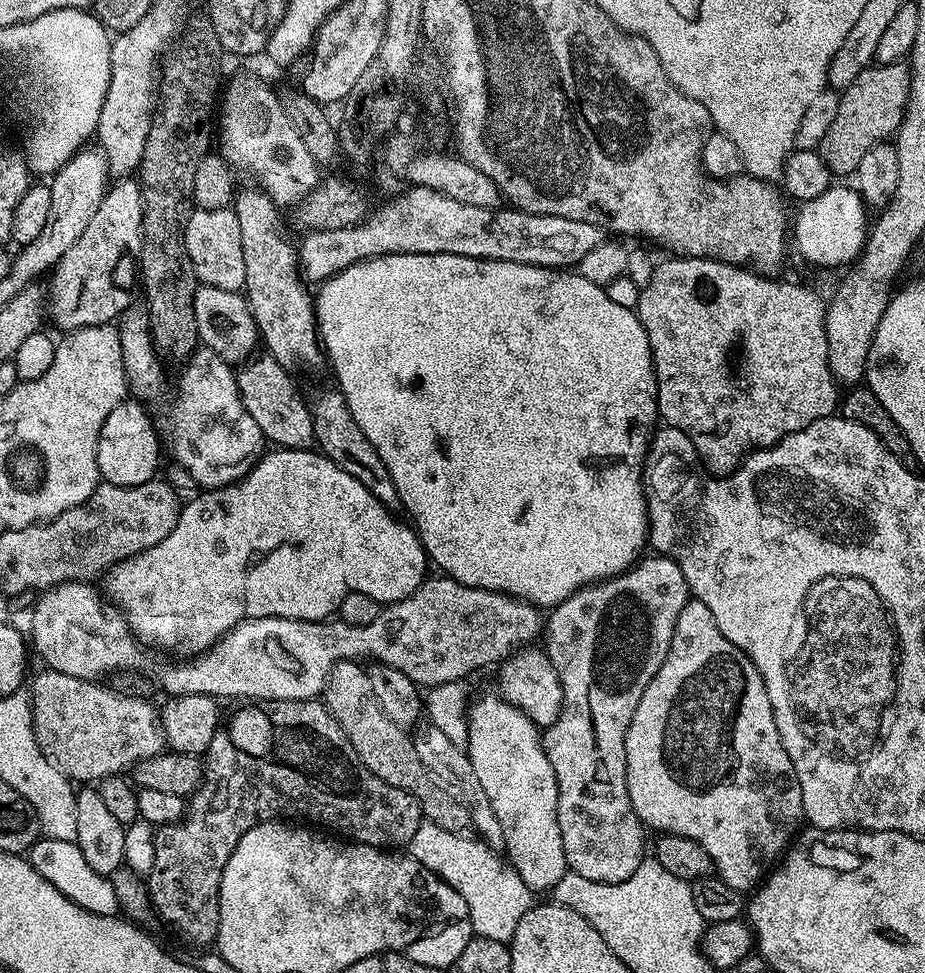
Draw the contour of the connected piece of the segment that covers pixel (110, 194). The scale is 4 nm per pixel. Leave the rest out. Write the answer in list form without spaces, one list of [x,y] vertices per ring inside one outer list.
[[[120,178],[109,187],[102,198],[102,206],[90,218],[82,238],[62,254],[51,271],[52,288],[46,292],[46,308],[58,327],[65,333],[79,328],[119,321],[129,311],[128,292],[116,285],[112,275],[120,264],[128,244],[140,239],[140,227],[144,217],[144,194],[139,183],[132,178]]]

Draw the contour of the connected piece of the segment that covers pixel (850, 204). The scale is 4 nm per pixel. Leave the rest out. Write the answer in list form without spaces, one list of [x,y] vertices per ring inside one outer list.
[[[833,186],[818,198],[805,200],[799,205],[800,213],[794,216],[794,248],[812,264],[820,268],[836,268],[839,264],[851,265],[864,250],[864,241],[870,231],[869,209],[862,197],[850,186]]]

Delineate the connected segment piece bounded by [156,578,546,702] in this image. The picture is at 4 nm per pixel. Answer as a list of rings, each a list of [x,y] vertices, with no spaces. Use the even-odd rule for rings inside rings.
[[[439,578],[440,580],[425,579],[418,590],[414,590],[414,594],[410,594],[406,598],[402,598],[397,604],[389,604],[381,607],[378,618],[374,618],[374,622],[370,622],[370,626],[350,626],[345,624],[343,620],[336,618],[331,622],[321,622],[318,620],[291,620],[290,618],[278,618],[277,616],[254,616],[245,618],[240,621],[236,627],[231,628],[225,636],[220,637],[207,652],[191,657],[187,662],[176,662],[180,664],[164,664],[157,670],[156,676],[160,679],[160,684],[169,693],[169,697],[178,696],[215,696],[223,698],[223,696],[237,696],[240,702],[259,702],[261,700],[314,700],[323,693],[325,684],[328,683],[328,675],[332,672],[332,667],[343,660],[354,660],[357,662],[375,662],[377,664],[389,664],[398,670],[402,670],[402,674],[406,674],[417,686],[423,686],[425,689],[431,689],[440,683],[454,683],[463,681],[468,678],[471,672],[476,672],[479,668],[488,668],[499,665],[501,662],[519,652],[521,648],[531,645],[533,642],[541,639],[546,623],[545,617],[542,615],[541,609],[535,604],[527,604],[525,600],[519,600],[516,596],[510,596],[506,592],[495,592],[494,590],[486,590],[485,588],[471,588],[465,584],[460,584],[457,580],[451,578]]]

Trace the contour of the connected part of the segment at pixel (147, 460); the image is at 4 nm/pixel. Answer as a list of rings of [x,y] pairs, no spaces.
[[[126,398],[102,422],[98,438],[98,470],[101,477],[109,484],[138,486],[157,475],[156,467],[160,464],[160,440],[156,437],[156,428],[148,417],[143,403],[135,398]]]

